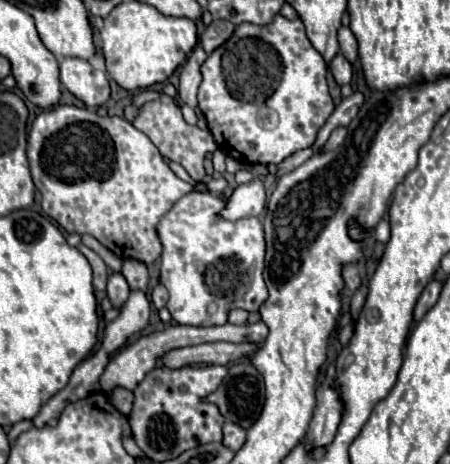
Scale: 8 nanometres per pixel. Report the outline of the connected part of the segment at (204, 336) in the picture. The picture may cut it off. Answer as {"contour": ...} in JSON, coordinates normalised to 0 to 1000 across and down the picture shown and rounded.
{"contour":[[[573,692],[564,700],[547,696],[547,700],[489,700],[489,705],[418,705],[418,700],[378,700],[364,713],[347,713],[333,722],[311,726],[302,739],[276,748],[271,756],[262,756],[236,787],[231,804],[227,804],[227,834],[231,843],[244,843],[253,834],[276,834],[276,838],[298,838],[329,800],[338,800],[351,778],[360,774],[364,761],[382,756],[382,752],[400,752],[400,748],[427,748],[427,744],[444,744],[444,739],[467,739],[467,735],[516,735],[516,739],[533,739],[533,735],[587,735],[587,726],[596,722],[596,705],[587,700],[587,692]]]}

